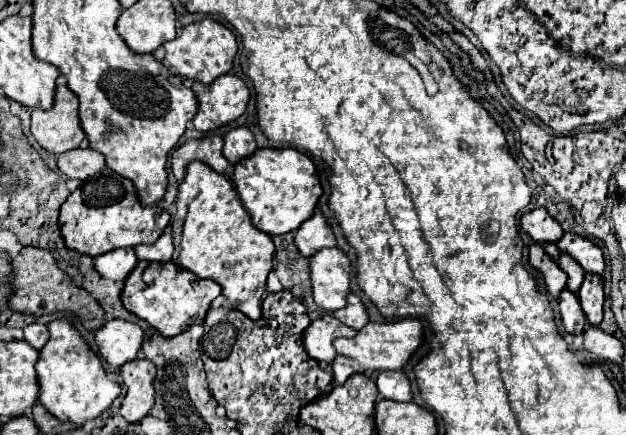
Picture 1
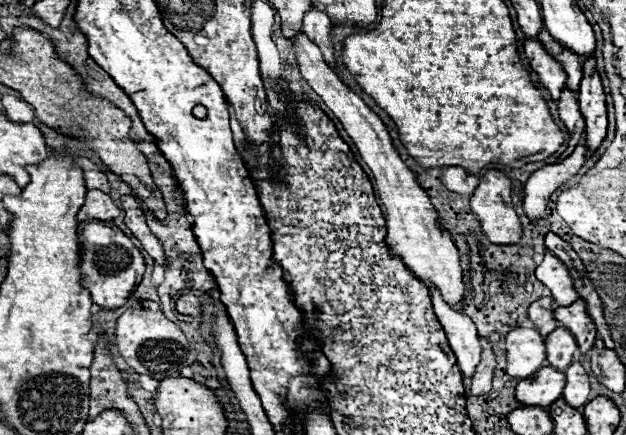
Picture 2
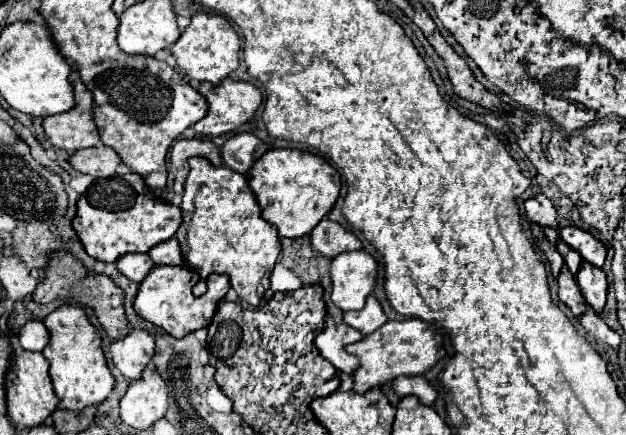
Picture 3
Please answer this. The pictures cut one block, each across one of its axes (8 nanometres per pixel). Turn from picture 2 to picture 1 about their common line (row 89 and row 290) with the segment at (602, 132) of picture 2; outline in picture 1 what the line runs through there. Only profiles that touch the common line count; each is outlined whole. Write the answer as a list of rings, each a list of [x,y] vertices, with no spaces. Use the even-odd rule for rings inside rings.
[[[586,274],[580,292],[578,292],[582,310],[592,326],[598,326],[602,322],[602,304],[604,304],[604,292],[602,292],[602,278]]]

